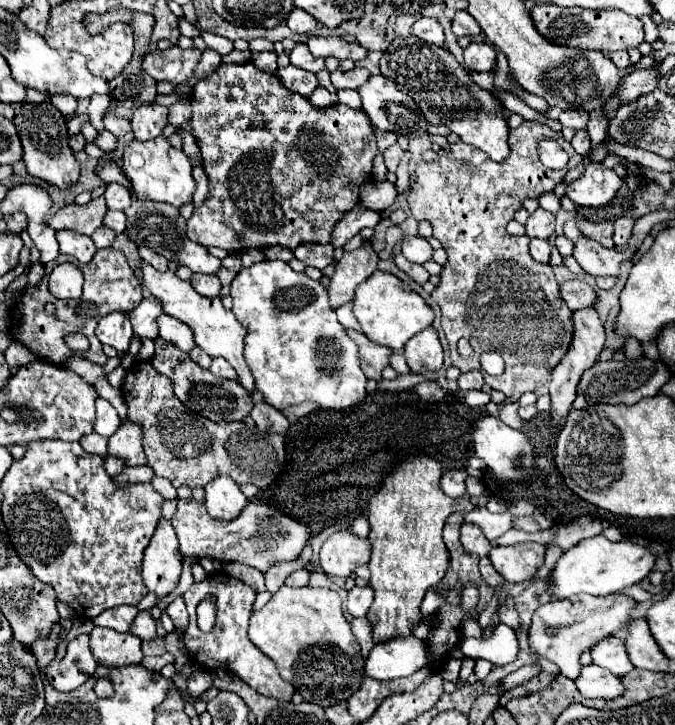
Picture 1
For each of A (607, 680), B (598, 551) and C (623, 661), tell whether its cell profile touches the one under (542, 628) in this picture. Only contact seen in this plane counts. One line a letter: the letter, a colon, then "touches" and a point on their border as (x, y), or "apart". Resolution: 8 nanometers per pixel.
A: touches (578, 675)
B: touches (582, 593)
C: touches (601, 640)

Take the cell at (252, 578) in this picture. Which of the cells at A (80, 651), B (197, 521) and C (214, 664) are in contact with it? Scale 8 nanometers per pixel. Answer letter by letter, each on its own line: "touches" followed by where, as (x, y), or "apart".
A: apart
B: touches (245, 564)
C: touches (240, 580)

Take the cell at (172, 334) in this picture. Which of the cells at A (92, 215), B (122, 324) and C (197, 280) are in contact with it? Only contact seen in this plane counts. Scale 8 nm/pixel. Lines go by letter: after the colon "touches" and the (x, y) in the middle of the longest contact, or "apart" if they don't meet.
A: apart
B: apart
C: apart

